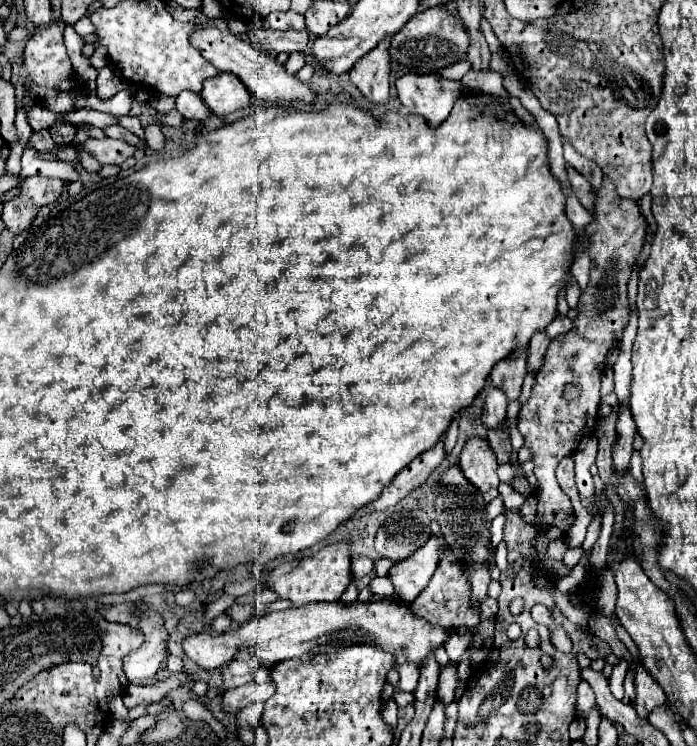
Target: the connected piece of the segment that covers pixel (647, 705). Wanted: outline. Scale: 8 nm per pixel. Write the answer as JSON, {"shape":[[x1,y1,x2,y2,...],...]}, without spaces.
{"shape":[[640,663,636,667,636,675,634,675,634,683,636,683,636,713,646,719,646,715,656,707,662,705,666,701,666,693,664,689,654,681,654,677,650,677,650,673,644,669,644,665]]}

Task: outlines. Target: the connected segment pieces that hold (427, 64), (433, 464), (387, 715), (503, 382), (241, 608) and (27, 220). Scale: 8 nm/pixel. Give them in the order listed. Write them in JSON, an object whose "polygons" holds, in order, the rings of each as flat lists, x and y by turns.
{"polygons":[[[430,7,422,13,416,13,392,39,390,57,400,63,408,73,434,73,452,63,464,61,470,47,470,35,458,13,448,11,446,7]],[[440,441,436,447,418,455,410,465,406,465,406,469,402,469,402,473,394,477,394,481,384,489,384,493,372,505,366,507,366,511,372,513,400,503,410,491,418,489,428,481,428,477,442,463,442,459,444,459,444,441]],[[394,699,384,701,384,719,386,719,392,727,396,725,396,719,398,719,398,707,396,707]],[[518,351,512,355,512,361,500,361,490,379,494,383,494,387,502,389,508,397,508,403,516,401,520,397,520,391,522,391,522,383,524,383,524,377,526,377,526,355,528,351]],[[232,605,226,613,232,617,232,621,242,623,242,621,246,621,246,619,252,617,252,607,250,605]],[[26,177,20,193,4,203,2,221,14,235,26,231,40,207,54,203,62,193,62,181,50,177]]]}

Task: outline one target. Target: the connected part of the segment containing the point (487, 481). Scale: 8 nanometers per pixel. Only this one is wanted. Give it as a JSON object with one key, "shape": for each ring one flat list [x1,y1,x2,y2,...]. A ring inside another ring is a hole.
{"shape":[[472,437,460,455,460,469,464,477,482,493,484,501,498,497,498,475,496,475,496,455,488,441,482,437]]}

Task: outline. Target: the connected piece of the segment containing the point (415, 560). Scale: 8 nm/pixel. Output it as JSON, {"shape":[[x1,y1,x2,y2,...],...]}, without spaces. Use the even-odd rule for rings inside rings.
{"shape":[[430,537,430,541,412,553,406,561,398,561,386,577,394,585,394,599,402,605,410,605,418,593,428,585,434,569,438,565,438,555,442,549,442,541,438,537]]}

